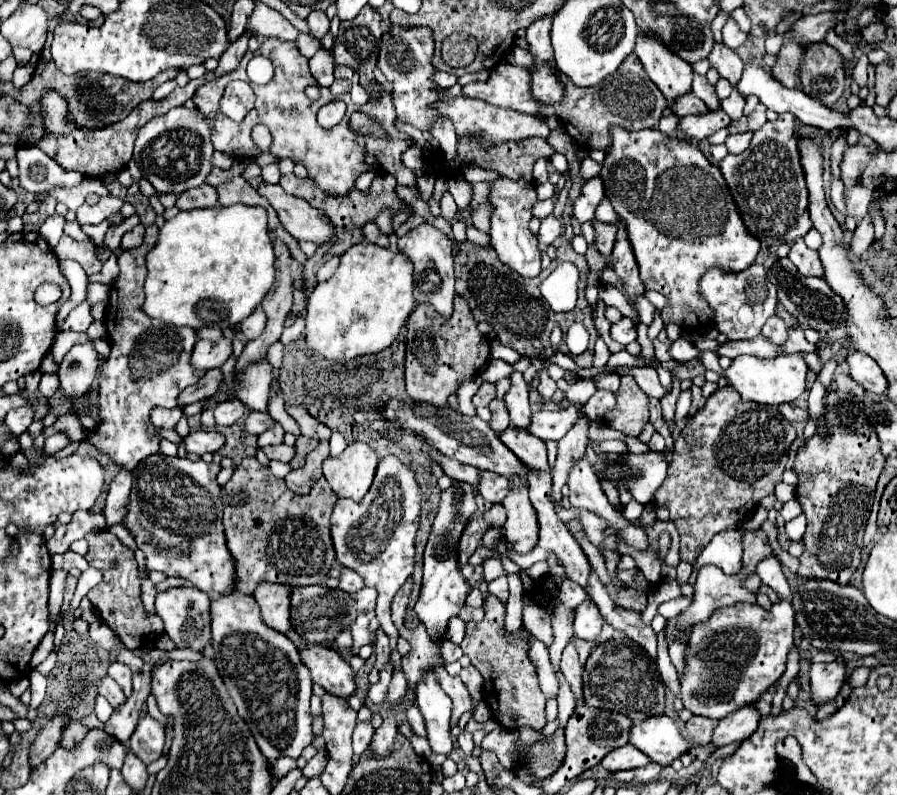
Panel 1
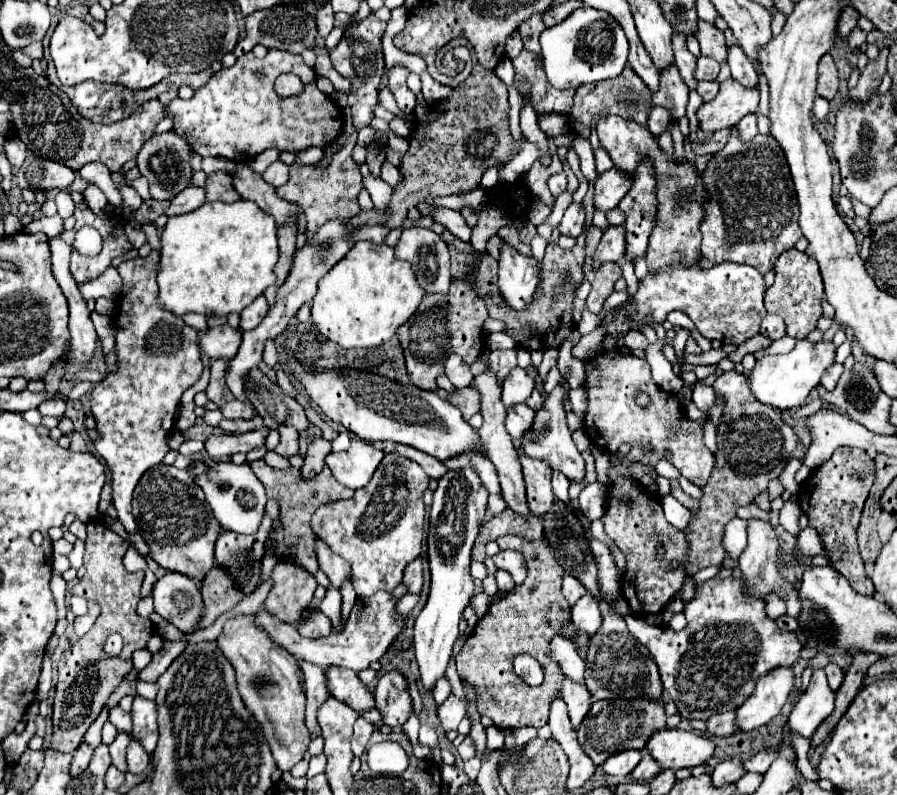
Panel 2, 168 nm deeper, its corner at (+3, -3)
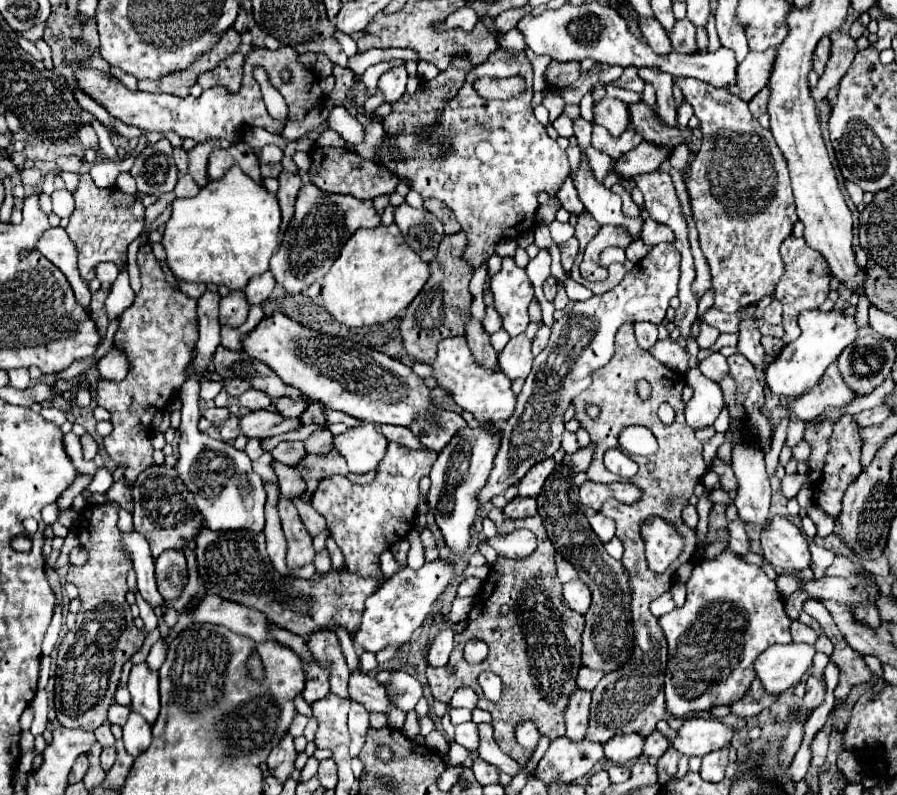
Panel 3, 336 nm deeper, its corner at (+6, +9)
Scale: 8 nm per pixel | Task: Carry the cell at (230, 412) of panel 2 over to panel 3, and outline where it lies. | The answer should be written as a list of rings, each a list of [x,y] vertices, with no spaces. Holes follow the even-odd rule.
[[[247,390],[247,392],[243,392],[241,396],[239,396],[239,404],[241,406],[245,406],[245,408],[249,408],[249,410],[261,410],[261,408],[267,408],[267,406],[271,406],[271,398],[265,394],[265,392],[259,392],[259,390]]]

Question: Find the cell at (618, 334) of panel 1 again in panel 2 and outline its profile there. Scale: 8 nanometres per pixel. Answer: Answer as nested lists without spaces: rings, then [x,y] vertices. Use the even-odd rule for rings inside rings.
[[[632,330],[630,334],[624,336],[624,346],[628,346],[630,350],[634,350],[634,348],[646,348],[648,340],[646,340],[646,336],[640,330]]]

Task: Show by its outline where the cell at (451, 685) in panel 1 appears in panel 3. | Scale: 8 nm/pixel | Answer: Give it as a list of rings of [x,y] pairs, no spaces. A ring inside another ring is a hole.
[[[461,686],[449,702],[449,708],[461,708],[461,706],[469,708],[469,710],[473,710],[477,706],[477,694],[465,686]]]

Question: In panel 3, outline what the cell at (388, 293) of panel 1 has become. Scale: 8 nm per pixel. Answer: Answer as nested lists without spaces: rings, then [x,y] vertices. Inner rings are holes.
[[[395,224],[357,230],[323,278],[325,310],[349,328],[385,324],[411,304],[429,278],[429,266],[405,244]]]

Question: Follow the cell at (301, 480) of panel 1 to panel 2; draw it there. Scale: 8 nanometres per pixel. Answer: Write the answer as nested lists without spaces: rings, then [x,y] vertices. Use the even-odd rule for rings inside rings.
[[[316,438],[314,442],[310,442],[306,458],[304,458],[304,466],[302,466],[304,478],[316,476],[324,468],[324,458],[328,454],[330,454],[330,442],[326,442],[324,438]]]

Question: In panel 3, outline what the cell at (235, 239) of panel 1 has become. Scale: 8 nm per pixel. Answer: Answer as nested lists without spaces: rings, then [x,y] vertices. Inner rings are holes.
[[[237,166],[229,168],[223,178],[211,180],[205,188],[199,190],[193,198],[173,200],[173,212],[163,232],[163,248],[167,254],[167,266],[181,282],[203,282],[227,286],[229,290],[243,292],[247,282],[253,276],[259,276],[269,270],[269,260],[279,246],[279,224],[281,210],[277,198],[265,188],[255,186],[255,182],[243,174]]]

